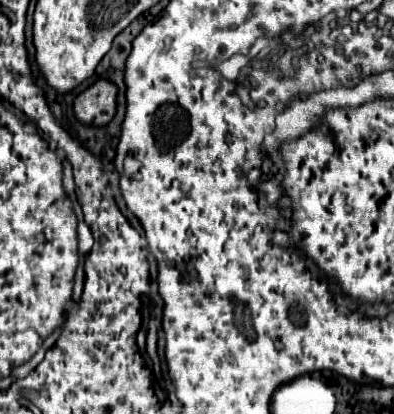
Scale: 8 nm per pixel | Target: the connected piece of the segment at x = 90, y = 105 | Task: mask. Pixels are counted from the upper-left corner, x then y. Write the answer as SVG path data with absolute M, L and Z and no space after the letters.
M107 79L95 81L75 99L75 117L85 125L107 125L117 111L117 85Z

